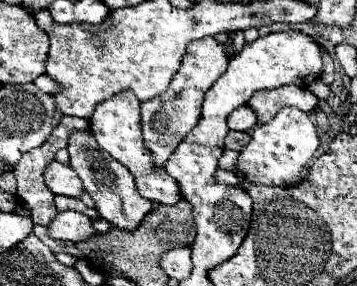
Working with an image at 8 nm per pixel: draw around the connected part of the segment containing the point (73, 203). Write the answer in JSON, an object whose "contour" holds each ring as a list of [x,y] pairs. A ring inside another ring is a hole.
{"contour":[[[55,196],[55,206],[57,206],[57,210],[59,212],[63,212],[63,210],[77,210],[77,212],[83,212],[83,214],[87,214],[89,218],[93,218],[93,220],[97,220],[99,218],[99,214],[97,214],[97,210],[95,208],[89,208],[89,206],[85,206],[79,198],[69,198],[69,196]]]}

